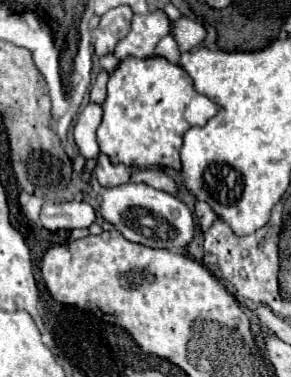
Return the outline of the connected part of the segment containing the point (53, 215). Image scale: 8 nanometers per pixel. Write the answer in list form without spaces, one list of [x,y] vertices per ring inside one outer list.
[[[62,201],[62,203],[44,203],[40,211],[42,227],[56,233],[60,229],[78,229],[90,227],[96,221],[96,211],[86,201]]]

